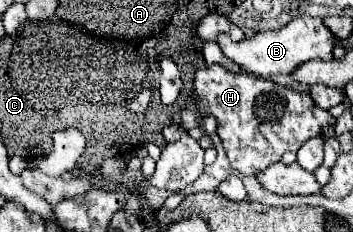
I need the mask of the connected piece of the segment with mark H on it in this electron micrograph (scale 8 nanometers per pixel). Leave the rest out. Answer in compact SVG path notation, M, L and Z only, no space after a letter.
M220 65L196 71L196 101L182 109L182 127L198 127L196 117L212 113L218 119L218 135L230 165L240 175L256 175L270 163L280 161L286 151L296 151L304 141L320 137L326 125L336 125L336 117L322 111L302 93L250 75L230 73Z

